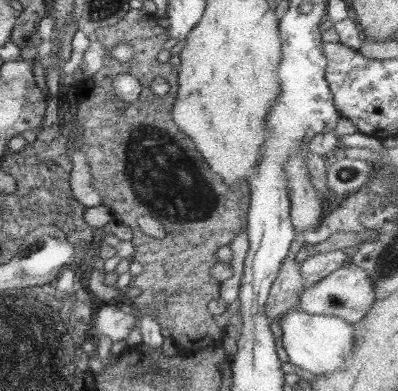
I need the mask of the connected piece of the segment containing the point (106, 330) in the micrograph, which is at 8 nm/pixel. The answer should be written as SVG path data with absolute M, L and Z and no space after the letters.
M118 302L103 304L94 310L90 328L94 334L94 340L99 336L107 336L112 343L122 340L129 332L129 328L136 322L138 314L129 315L122 313Z

